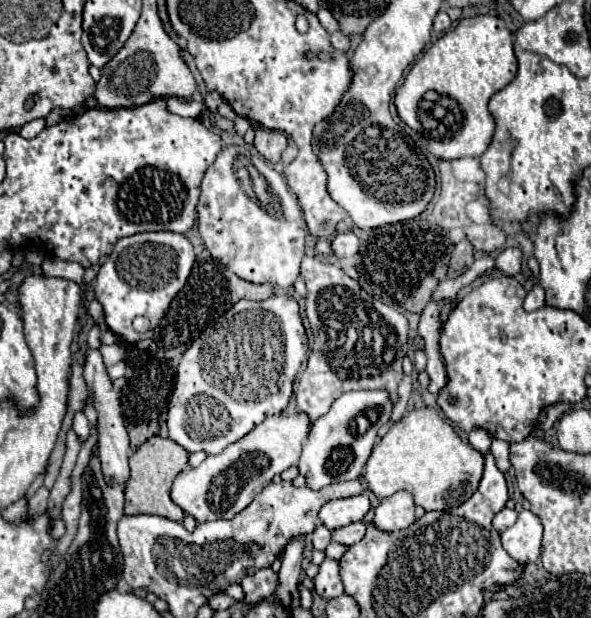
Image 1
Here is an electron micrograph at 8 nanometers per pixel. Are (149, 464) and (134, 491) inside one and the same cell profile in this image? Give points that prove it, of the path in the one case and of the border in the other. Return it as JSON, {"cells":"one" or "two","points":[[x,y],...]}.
{"cells":"one","points":[[145,480]]}

